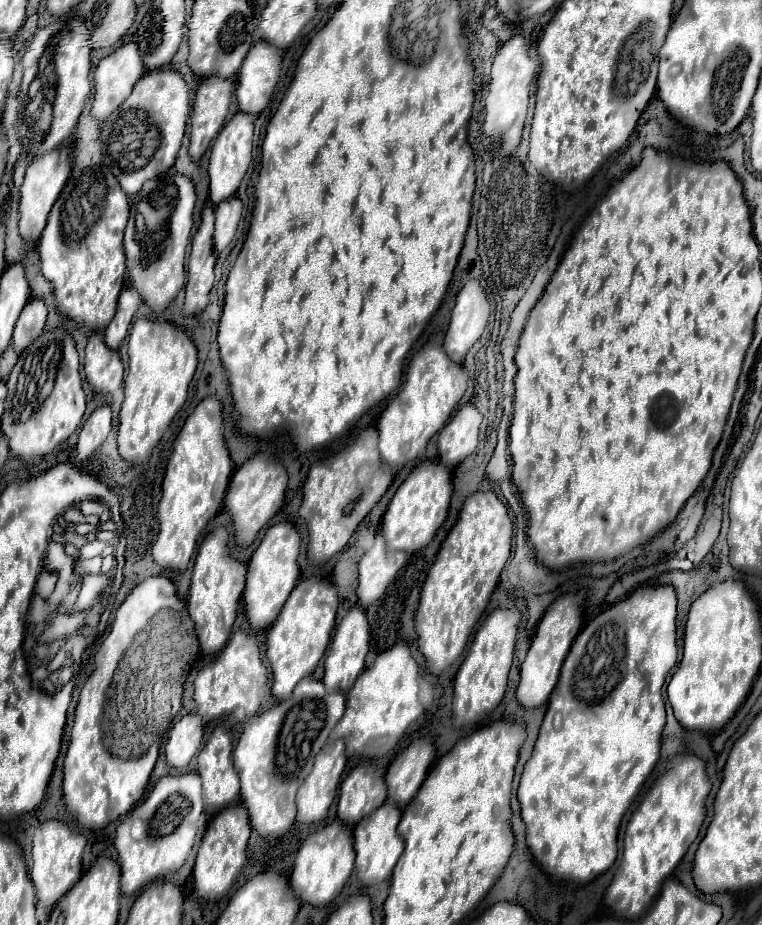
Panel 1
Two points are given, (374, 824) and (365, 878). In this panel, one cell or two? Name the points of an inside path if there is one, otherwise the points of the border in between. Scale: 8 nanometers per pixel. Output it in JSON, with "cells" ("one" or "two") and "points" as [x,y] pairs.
{"cells":"one","points":[[372,871]]}

